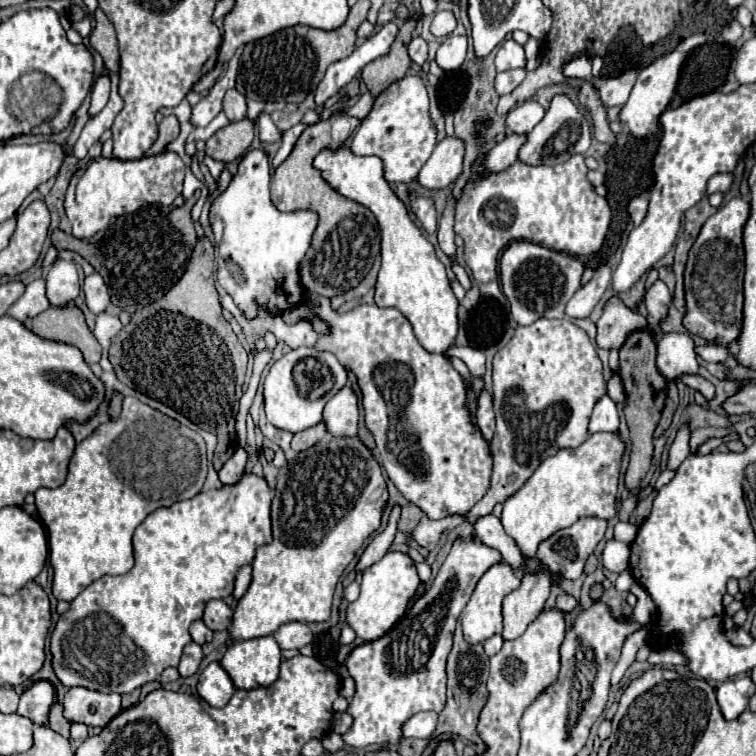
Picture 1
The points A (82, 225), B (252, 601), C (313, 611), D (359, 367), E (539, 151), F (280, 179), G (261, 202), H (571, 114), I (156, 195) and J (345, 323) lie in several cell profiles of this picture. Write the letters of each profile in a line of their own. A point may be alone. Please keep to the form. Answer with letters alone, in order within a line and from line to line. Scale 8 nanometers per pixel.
A I
B C
D J
E H
F
G

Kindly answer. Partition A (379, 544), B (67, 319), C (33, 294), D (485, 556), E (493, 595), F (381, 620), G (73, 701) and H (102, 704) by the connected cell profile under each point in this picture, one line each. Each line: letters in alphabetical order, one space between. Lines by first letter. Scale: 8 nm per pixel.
A
B
C
D
E
F
G H

